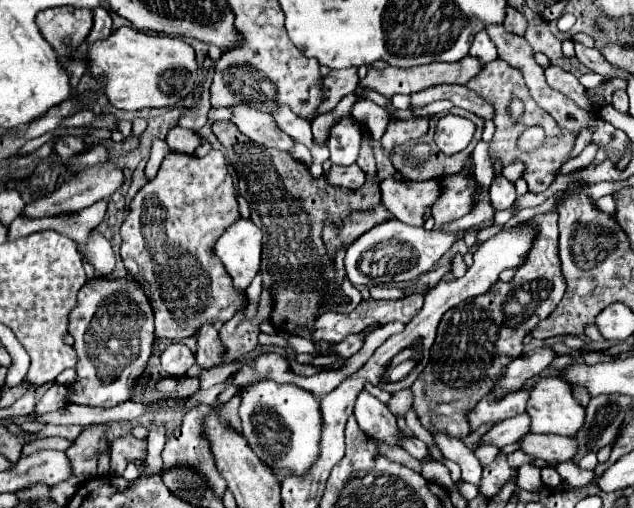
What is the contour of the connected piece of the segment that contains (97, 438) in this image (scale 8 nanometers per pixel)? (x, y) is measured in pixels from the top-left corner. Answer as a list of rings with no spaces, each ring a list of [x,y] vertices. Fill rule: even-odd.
[[[93,425],[81,433],[81,437],[65,451],[73,465],[73,475],[87,481],[97,475],[97,461],[101,453],[109,453],[111,443],[105,437],[107,425]]]

